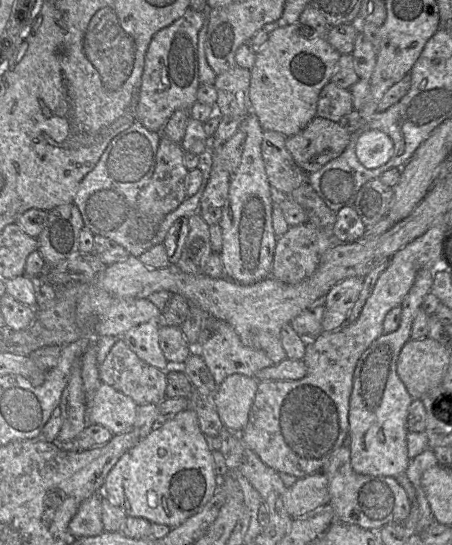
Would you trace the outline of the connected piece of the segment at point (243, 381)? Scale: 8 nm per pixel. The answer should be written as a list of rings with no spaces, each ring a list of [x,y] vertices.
[[[233,374],[217,387],[217,410],[224,427],[232,433],[241,433],[245,428],[258,385],[256,377]]]

